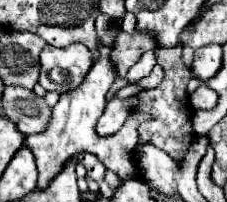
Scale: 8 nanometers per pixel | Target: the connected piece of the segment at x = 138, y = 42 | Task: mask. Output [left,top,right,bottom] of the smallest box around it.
[111,32,155,78]

